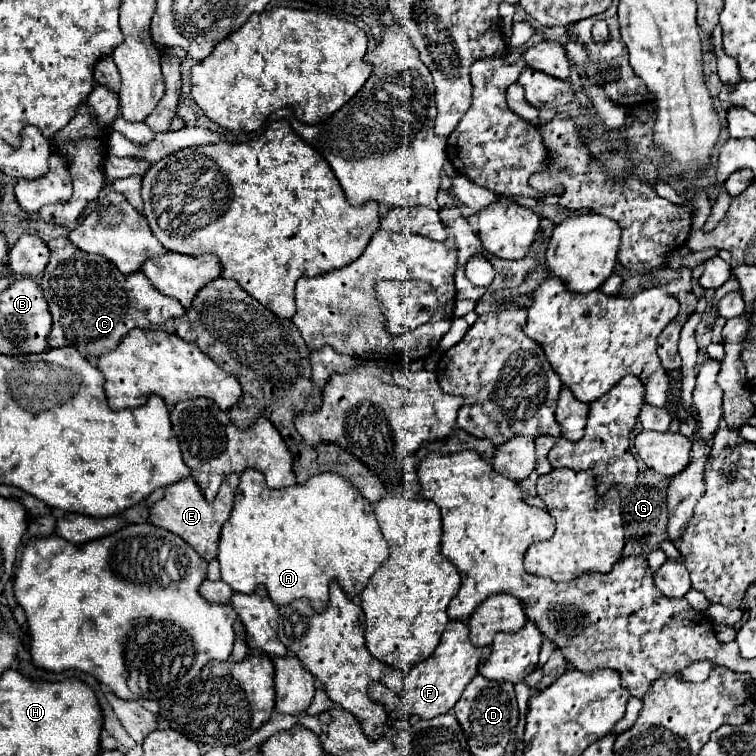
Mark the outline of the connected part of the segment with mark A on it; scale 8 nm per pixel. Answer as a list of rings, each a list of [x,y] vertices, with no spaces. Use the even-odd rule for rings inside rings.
[[[245,470],[241,474],[241,482],[239,482],[239,488],[237,488],[237,496],[235,496],[235,506],[233,506],[233,512],[231,512],[231,518],[223,524],[223,532],[221,532],[221,540],[219,540],[219,564],[221,564],[221,580],[227,582],[235,592],[243,592],[243,594],[249,594],[249,592],[255,592],[255,588],[259,584],[263,584],[269,592],[269,598],[275,600],[277,606],[285,606],[293,600],[299,600],[299,598],[307,598],[313,606],[315,612],[321,612],[327,608],[327,590],[329,590],[329,584],[335,580],[343,592],[347,594],[347,598],[355,598],[361,594],[361,590],[367,586],[369,578],[373,576],[373,572],[389,558],[389,546],[379,530],[379,524],[375,520],[375,514],[373,514],[373,506],[369,502],[363,500],[363,496],[357,492],[357,488],[353,488],[353,484],[349,484],[349,480],[343,480],[341,476],[335,476],[333,472],[325,472],[325,474],[319,474],[319,476],[313,476],[305,486],[289,486],[289,488],[281,488],[281,490],[271,490],[267,488],[265,484],[265,476],[259,472],[259,470]]]

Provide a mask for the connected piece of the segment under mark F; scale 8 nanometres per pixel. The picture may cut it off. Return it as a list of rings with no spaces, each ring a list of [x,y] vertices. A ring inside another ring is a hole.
[[[449,622],[435,654],[427,658],[425,662],[417,664],[407,674],[403,688],[405,708],[409,708],[409,712],[417,714],[423,720],[431,720],[433,716],[449,712],[461,698],[461,692],[465,690],[465,686],[477,674],[479,664],[487,660],[487,656],[489,656],[487,648],[477,648],[469,642],[469,632],[467,632],[465,622]]]

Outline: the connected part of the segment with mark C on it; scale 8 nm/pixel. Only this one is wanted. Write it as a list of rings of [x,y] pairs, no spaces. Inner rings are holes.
[[[53,238],[47,246],[51,256],[41,278],[41,290],[53,316],[53,326],[47,336],[51,348],[71,346],[83,358],[99,358],[117,348],[115,344],[133,328],[153,330],[185,314],[185,308],[175,298],[153,288],[143,272],[125,276],[107,258],[79,250],[69,238]]]

